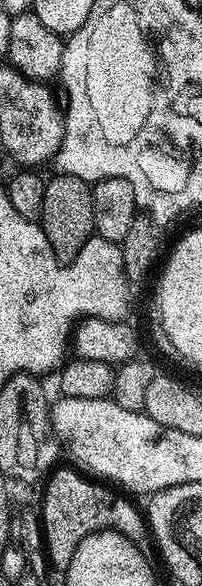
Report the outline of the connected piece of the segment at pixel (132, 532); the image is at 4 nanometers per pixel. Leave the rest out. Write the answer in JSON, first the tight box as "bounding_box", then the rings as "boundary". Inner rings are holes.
{"bounding_box":[41,467,153,570],"boundary":[[[56,467],[46,477],[47,489],[43,488],[41,492],[42,540],[50,567],[66,570],[77,546],[81,546],[81,542],[85,542],[85,538],[98,532],[119,532],[125,538],[129,538],[129,542],[133,542],[133,546],[137,546],[137,550],[150,553],[153,548],[153,537],[144,513],[140,509],[138,512],[126,500],[128,497],[120,494],[114,487],[108,486],[74,467],[71,468]]]}

